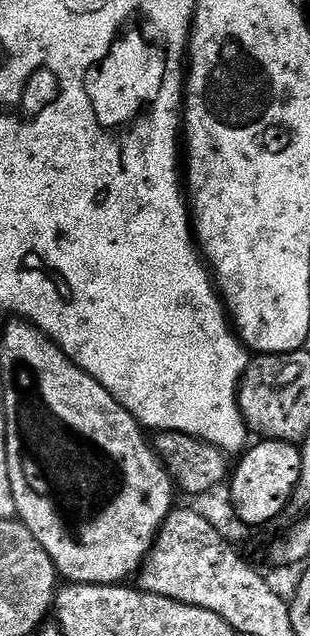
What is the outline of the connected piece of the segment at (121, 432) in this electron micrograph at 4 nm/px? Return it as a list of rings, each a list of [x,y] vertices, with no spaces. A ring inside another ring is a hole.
[[[36,329],[32,347],[21,353],[18,362],[23,365],[28,363],[39,382],[39,390],[29,394],[29,401],[35,401],[35,407],[46,407],[50,414],[52,411],[65,426],[71,427],[71,435],[75,438],[75,443],[65,444],[60,451],[58,448],[57,457],[35,473],[37,491],[53,507],[59,519],[59,533],[63,527],[71,543],[67,543],[67,539],[43,539],[41,545],[64,580],[88,585],[122,584],[144,566],[151,554],[163,523],[176,506],[177,484],[139,420],[129,414],[122,403],[113,398],[93,376],[81,370],[52,336]],[[93,537],[99,537],[101,543],[89,543]]]

